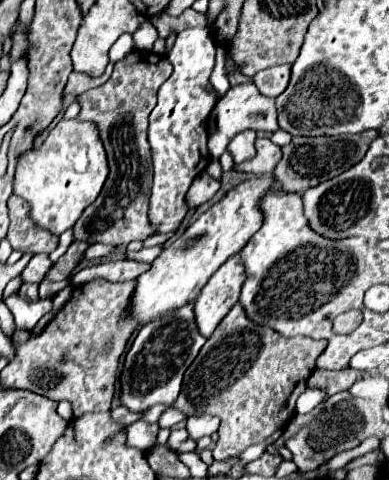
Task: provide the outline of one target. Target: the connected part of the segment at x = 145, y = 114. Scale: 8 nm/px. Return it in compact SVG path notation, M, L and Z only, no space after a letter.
M137 49L115 64L111 78L103 86L79 96L79 118L91 120L99 126L107 150L109 176L99 198L87 206L75 222L75 240L127 246L133 240L143 242L155 234L155 228L149 222L151 146L147 142L147 128L149 114L157 104L157 90L172 72L173 67L165 56Z

